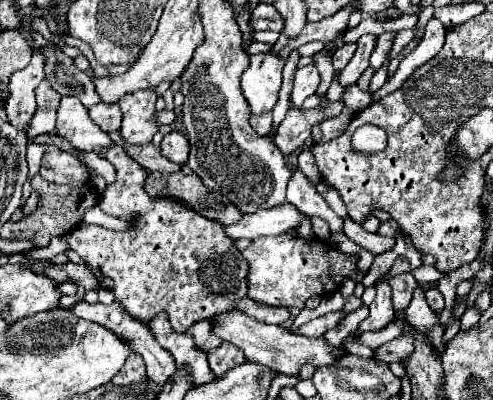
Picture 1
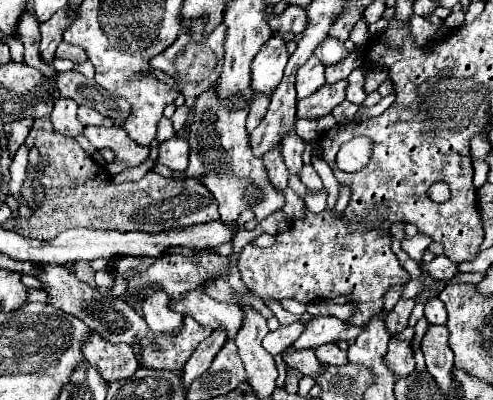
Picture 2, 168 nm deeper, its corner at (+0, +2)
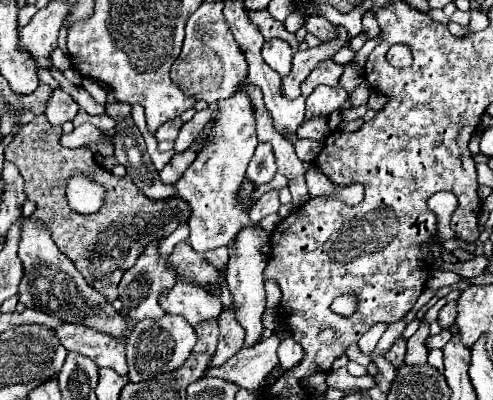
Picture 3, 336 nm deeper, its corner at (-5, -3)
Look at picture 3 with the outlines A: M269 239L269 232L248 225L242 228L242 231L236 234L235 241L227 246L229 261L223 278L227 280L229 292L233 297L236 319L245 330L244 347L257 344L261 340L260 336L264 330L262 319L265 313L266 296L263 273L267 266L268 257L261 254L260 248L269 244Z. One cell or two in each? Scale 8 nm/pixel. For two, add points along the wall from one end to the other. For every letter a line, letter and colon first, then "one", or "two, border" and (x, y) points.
A: one

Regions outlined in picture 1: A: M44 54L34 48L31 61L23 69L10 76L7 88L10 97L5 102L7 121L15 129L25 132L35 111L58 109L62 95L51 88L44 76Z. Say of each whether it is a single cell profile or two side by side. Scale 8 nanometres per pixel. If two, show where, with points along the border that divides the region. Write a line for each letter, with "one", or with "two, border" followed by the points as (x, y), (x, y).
A: two, border (44, 80), (34, 89), (35, 104), (38, 107)

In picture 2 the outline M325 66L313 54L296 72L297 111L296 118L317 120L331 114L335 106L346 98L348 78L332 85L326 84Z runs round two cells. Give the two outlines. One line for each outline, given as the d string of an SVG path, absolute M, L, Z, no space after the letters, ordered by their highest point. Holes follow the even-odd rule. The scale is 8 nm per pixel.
M315 54L305 64L298 67L296 72L296 94L298 100L309 97L309 95L318 91L319 87L326 85L324 70L325 66Z
M348 78L337 81L332 85L322 85L309 97L297 100L296 118L311 118L317 120L331 114L335 106L346 98Z

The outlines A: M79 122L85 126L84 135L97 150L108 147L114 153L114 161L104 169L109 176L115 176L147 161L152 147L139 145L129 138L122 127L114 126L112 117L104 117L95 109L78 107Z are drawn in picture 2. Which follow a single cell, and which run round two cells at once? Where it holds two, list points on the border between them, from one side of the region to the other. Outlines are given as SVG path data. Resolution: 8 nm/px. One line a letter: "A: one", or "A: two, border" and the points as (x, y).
A: two, border (85, 126), (100, 125), (114, 126)

